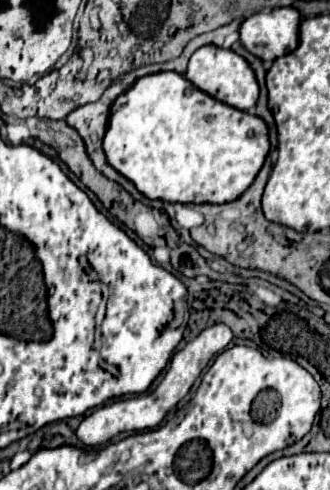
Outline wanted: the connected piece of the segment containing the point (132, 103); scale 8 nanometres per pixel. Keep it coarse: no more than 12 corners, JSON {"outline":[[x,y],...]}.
{"outline":[[174,71],[114,101],[108,163],[148,199],[228,203],[262,117]]}

